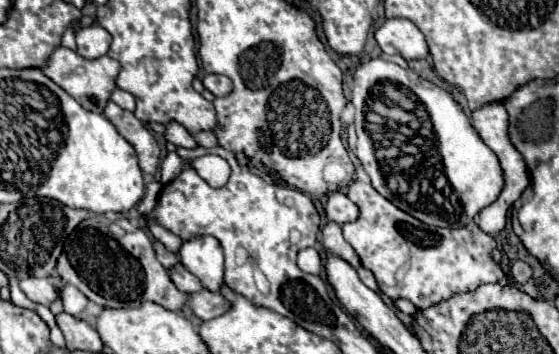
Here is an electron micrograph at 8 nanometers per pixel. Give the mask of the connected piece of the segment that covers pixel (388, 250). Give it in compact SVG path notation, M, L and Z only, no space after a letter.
M352 182L346 194L360 210L356 222L342 226L346 242L356 250L362 266L370 270L380 290L396 300L406 298L418 310L448 300L458 292L472 292L480 284L508 284L500 264L492 258L496 242L478 226L470 228L436 228L396 208L376 194L366 182Z

